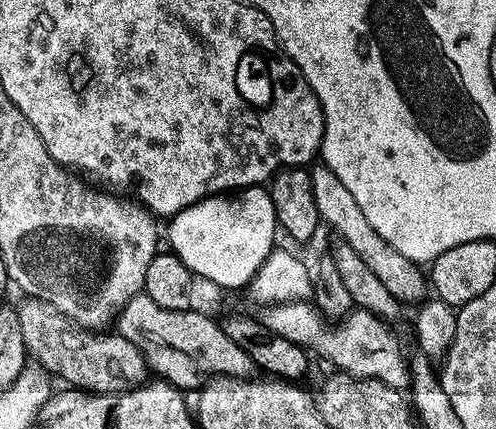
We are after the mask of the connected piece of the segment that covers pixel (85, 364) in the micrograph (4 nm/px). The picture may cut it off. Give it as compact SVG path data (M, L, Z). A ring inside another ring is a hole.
M23 297L21 301L16 309L27 355L55 379L63 378L70 385L67 387L81 388L98 396L117 396L147 381L145 356L122 334L86 330L40 300Z

